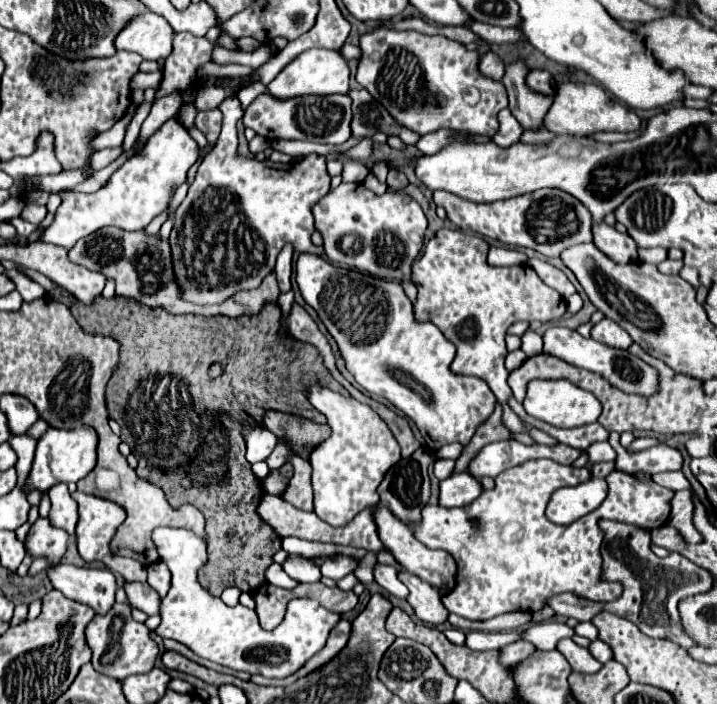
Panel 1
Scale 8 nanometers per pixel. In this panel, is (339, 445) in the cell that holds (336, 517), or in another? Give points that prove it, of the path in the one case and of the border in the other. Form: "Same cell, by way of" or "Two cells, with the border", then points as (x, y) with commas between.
Same cell, by way of (339, 511), (352, 480), (330, 457)

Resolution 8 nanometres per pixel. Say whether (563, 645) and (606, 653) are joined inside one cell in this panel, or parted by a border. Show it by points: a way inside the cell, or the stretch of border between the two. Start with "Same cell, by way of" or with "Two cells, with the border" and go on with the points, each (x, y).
Two cells, with the border (588, 647), (592, 656), (603, 665)

